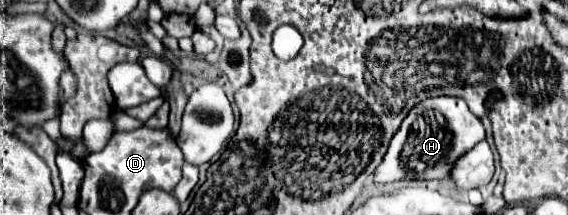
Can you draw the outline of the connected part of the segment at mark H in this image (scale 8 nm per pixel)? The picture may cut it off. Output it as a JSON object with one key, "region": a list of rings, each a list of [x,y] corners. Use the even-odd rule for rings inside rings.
{"region":[[[435,97],[429,101],[423,101],[401,123],[401,129],[395,133],[389,151],[383,159],[383,165],[377,167],[375,175],[371,177],[373,183],[393,183],[393,181],[443,181],[451,179],[451,169],[457,163],[459,157],[463,157],[469,149],[473,149],[479,141],[485,139],[485,129],[479,117],[475,117],[467,103],[457,97]]]}

